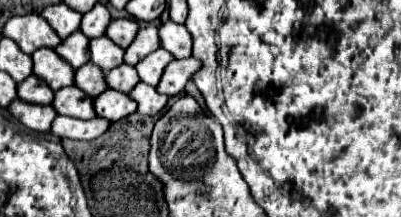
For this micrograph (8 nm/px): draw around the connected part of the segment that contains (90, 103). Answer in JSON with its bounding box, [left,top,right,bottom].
[52,85,94,119]

